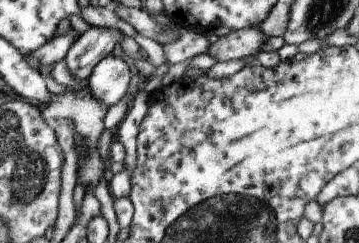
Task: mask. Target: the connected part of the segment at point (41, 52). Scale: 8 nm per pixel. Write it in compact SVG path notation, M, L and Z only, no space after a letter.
M70 28L64 34L54 36L50 41L37 47L34 51L28 53L28 55L24 54L24 61L34 71L39 71L39 66L50 65L63 59L64 54L68 51L70 45L76 41L78 36L79 34Z

